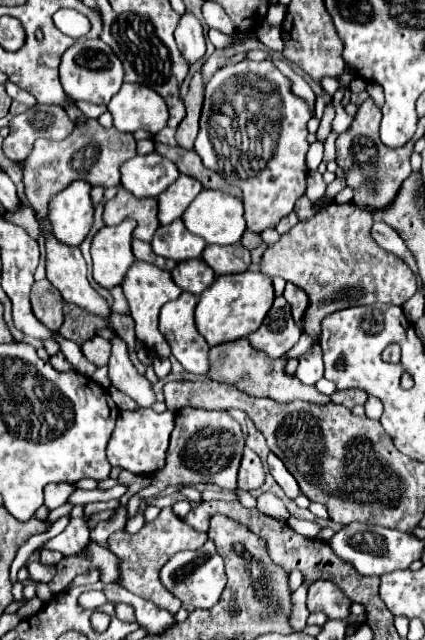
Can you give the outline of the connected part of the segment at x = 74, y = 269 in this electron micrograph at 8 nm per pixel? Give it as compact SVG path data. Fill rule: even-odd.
M45 230L47 280L61 292L65 302L73 302L89 312L109 316L107 302L89 286L85 258L79 248L61 244L53 232Z

